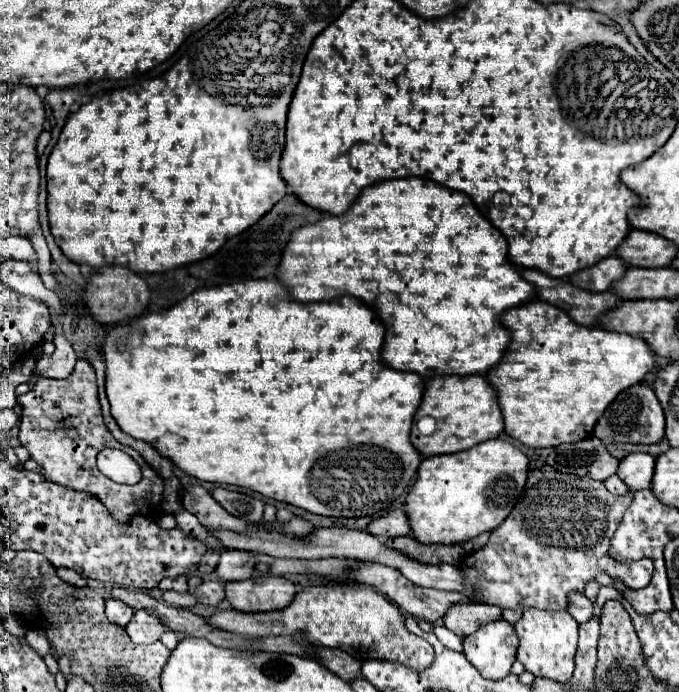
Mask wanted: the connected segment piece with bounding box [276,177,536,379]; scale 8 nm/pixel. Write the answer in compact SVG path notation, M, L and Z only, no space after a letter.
M406 177L406 179L390 179L376 183L372 187L366 187L356 203L344 213L344 215L326 215L320 223L314 223L312 227L300 227L296 235L292 235L292 243L288 243L288 251L284 251L284 259L280 261L280 271L276 277L284 277L284 283L290 285L292 297L300 299L304 303L310 301L324 301L324 299L334 299L340 295L352 295L358 297L362 303L372 307L380 321L386 327L386 339L384 339L384 363L400 369L400 371L414 371L422 375L424 379L432 379L436 375L486 375L496 363L502 361L504 351L508 349L512 335L510 331L502 327L500 315L508 307L516 307L520 303L528 303L536 297L536 287L522 279L522 273L518 271L516 265L508 259L508 241L488 219L478 211L478 207L472 203L468 195L462 191L452 191L448 187L442 187L440 183L424 177Z

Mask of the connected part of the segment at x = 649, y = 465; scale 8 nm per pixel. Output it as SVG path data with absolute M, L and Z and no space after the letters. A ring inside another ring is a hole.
M630 453L620 461L618 477L632 489L650 489L654 475L654 457L648 453Z

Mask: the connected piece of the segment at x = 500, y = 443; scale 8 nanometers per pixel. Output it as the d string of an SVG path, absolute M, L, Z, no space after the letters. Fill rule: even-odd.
M504 439L484 441L478 447L460 453L426 457L418 469L418 479L406 497L406 515L410 519L412 535L424 543L464 543L484 531L496 529L512 511L526 485L528 463L528 457Z

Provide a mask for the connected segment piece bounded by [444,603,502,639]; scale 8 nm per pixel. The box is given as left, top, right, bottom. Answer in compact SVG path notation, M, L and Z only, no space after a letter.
M468 603L468 607L452 607L452 611L444 615L444 627L464 639L468 633L476 631L480 625L488 621L496 621L500 617L502 617L502 609L498 607Z

